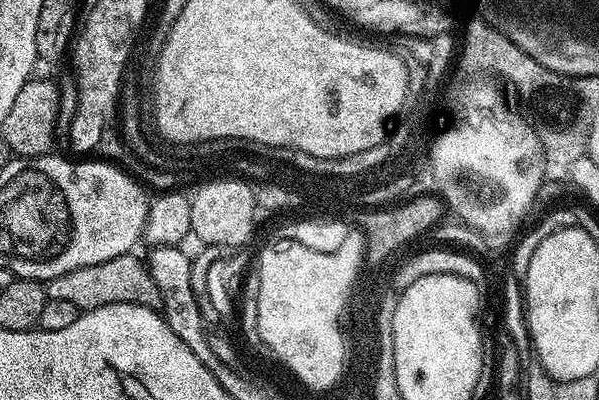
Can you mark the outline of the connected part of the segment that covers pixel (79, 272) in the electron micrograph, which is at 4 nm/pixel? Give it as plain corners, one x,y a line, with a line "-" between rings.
135,254
109,258
109,262
97,262
97,266
71,269
65,275
49,280
45,287
48,299
64,299
77,306
81,312
114,304
140,304
154,309
161,305
161,294
147,273
146,263
140,257
138,260

